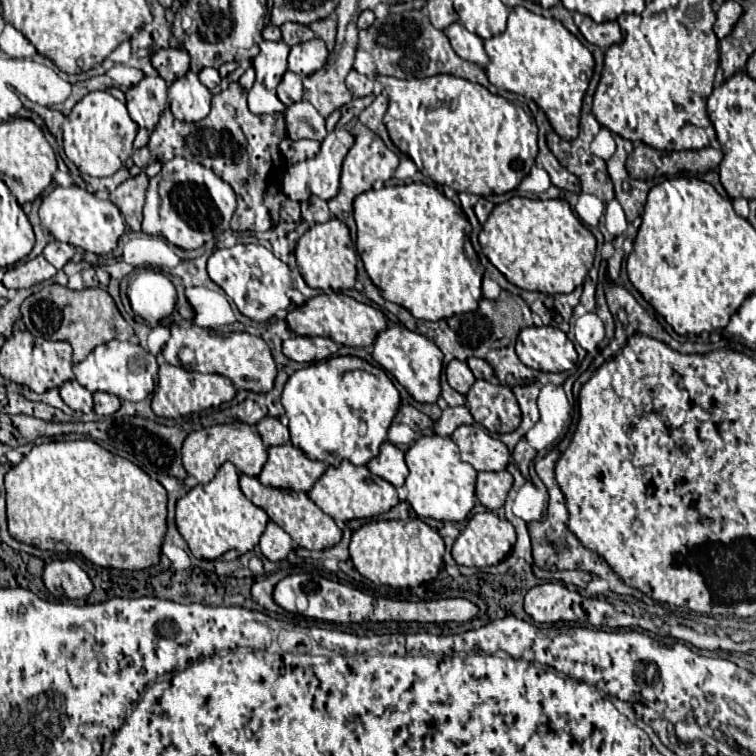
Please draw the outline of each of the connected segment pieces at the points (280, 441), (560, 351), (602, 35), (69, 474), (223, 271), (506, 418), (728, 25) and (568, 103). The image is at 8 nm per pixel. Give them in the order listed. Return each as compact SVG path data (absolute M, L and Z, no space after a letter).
M264 417L258 425L256 425L262 441L266 447L272 447L272 445L286 445L290 443L290 433L288 433L288 427L284 427L278 419L274 417Z
M556 327L522 329L516 341L516 353L526 367L552 373L570 371L578 361L572 341Z
M574 13L574 23L584 35L584 39L592 45L598 45L600 49L608 49L614 43L622 41L622 31L616 21L606 21L606 23L594 23L590 17L582 13Z
M88 439L50 441L32 447L32 451L6 473L4 483L8 531L20 543L38 549L80 553L98 567L146 569L158 565L168 515L166 489L132 461L112 455Z
M234 245L232 249L214 251L208 259L208 275L236 303L238 311L252 321L268 321L278 309L290 307L290 269L262 245Z
M480 379L472 385L466 399L466 407L470 409L474 421L484 425L490 433L510 433L522 421L518 401L508 387L492 385Z
M726 1L720 5L718 9L718 21L714 25L714 31L718 35L718 39L724 39L726 35L730 35L732 27L736 25L736 21L742 15L742 7L736 1Z
M514 7L508 15L506 31L486 39L484 47L490 57L486 75L492 85L532 99L562 139L578 137L580 107L594 71L594 57L558 19L546 19L524 7Z

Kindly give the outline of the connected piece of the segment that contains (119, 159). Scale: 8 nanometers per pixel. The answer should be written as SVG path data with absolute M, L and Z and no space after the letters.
M92 91L82 101L78 101L72 113L64 121L64 153L78 167L80 173L90 177L110 177L114 175L128 157L134 153L134 137L138 125L130 119L126 105L114 99L108 91Z

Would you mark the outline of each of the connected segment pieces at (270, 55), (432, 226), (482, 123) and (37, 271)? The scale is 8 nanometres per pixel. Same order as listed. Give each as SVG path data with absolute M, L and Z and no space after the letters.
M262 41L260 53L252 59L254 71L256 71L256 81L264 83L266 89L276 89L282 75L286 73L286 59L290 53L290 47L284 41Z
M408 183L388 185L378 191L364 191L354 199L354 221L358 227L356 251L362 257L366 273L380 289L384 299L406 307L416 319L424 321L448 319L450 315L478 309L478 301L482 299L480 283L484 267L480 265L478 255L470 243L468 217L436 187L428 187L424 183Z
M376 73L374 79L380 81L388 91L390 111L386 111L384 115L384 125L392 143L416 163L424 177L430 177L438 185L452 187L458 193L464 191L488 197L516 189L518 183L530 173L530 167L534 165L534 159L538 155L538 129L530 109L524 103L512 103L504 97L492 95L486 87L478 83L446 73L426 79L396 79Z
M38 255L30 261L8 267L2 283L8 289L24 289L24 287L32 287L36 283L42 283L54 275L56 275L56 269L42 255Z

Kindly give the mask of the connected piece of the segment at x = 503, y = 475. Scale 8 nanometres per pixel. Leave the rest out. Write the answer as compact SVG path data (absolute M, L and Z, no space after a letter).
M508 471L478 473L476 497L478 497L478 501L480 501L486 509L498 511L498 509L504 505L510 487L512 487L512 475L510 475Z

